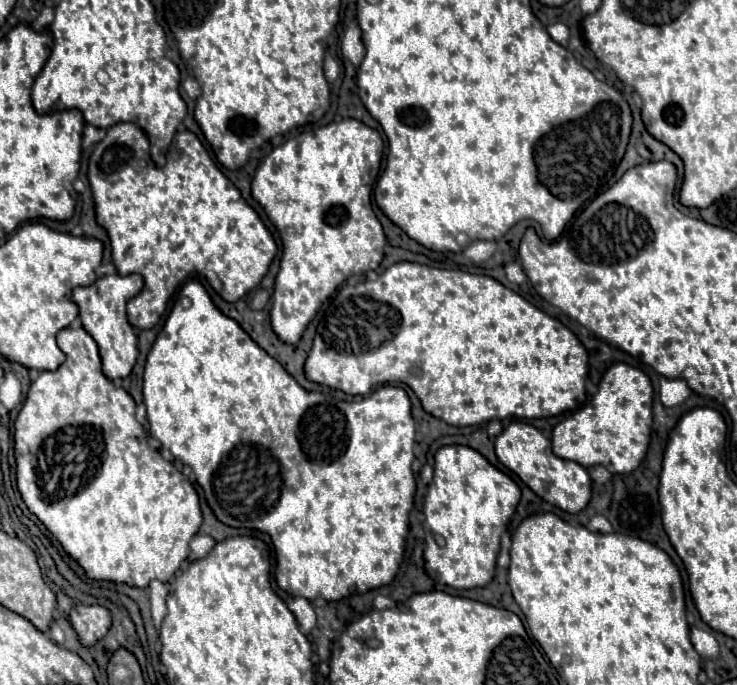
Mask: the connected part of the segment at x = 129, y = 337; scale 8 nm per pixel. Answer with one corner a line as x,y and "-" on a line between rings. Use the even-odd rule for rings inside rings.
129,274
129,276
103,276
97,278
95,284
87,288
75,288
71,294
71,300
79,306
79,318
87,334
97,342
99,346
99,356
103,362
103,374
109,380
123,380
131,374
131,368
135,366
137,360
137,336
133,328
127,322
125,306
127,302
137,296
143,288
143,278
139,274

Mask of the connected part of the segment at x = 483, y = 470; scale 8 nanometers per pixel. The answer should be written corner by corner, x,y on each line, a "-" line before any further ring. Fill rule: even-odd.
443,446
435,454
435,472
433,480
427,488
425,496
425,520
423,520
423,530
425,530
425,550
423,550
423,560
425,560
425,572
437,580
443,582
451,588
465,590
465,588
477,588
485,586
491,582
495,574
495,560
499,554
499,542
501,534
507,528
509,518
515,512
515,506
521,498
519,486
501,470
491,466
477,450
469,446

